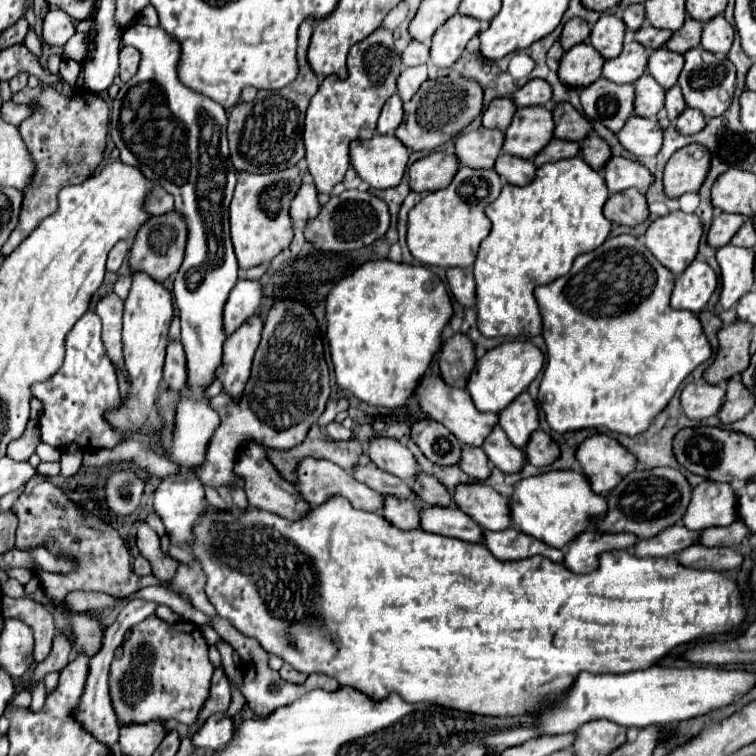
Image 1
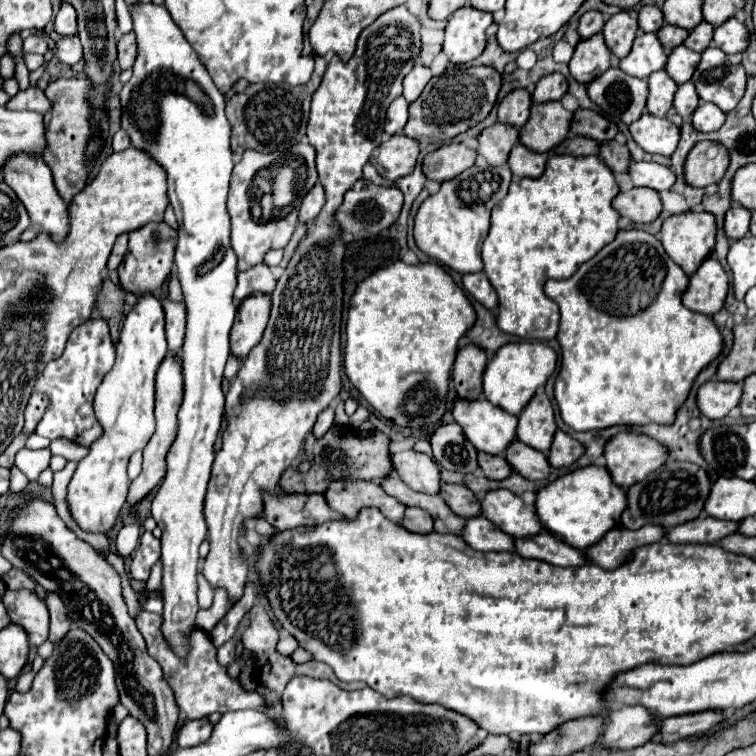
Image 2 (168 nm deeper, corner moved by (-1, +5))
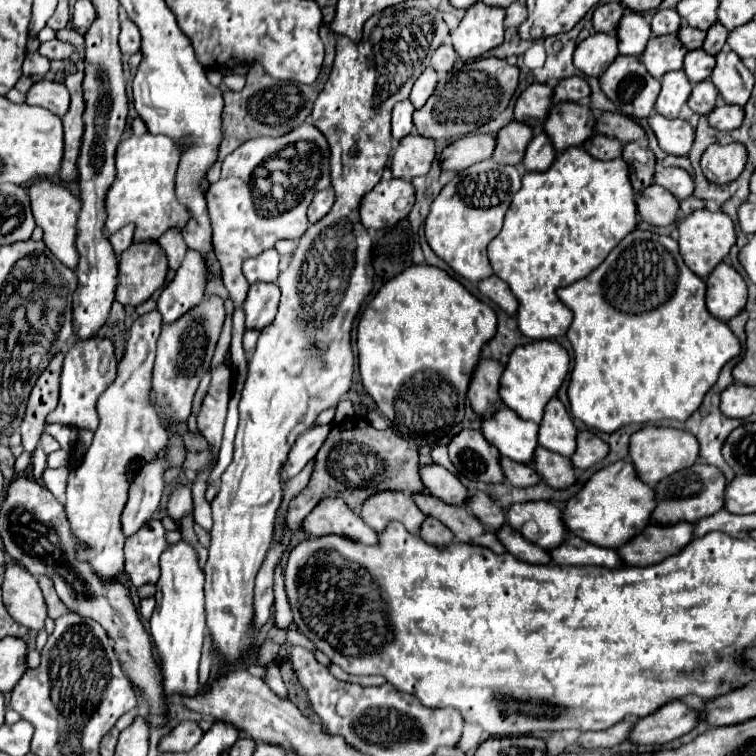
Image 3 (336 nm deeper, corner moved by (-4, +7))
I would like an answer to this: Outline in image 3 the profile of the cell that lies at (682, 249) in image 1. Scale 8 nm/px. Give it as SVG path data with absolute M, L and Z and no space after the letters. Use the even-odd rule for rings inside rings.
M695 210L689 216L681 218L677 224L677 232L679 232L679 252L685 260L685 264L699 276L699 278L707 278L711 274L711 270L723 262L723 258L727 256L729 248L735 242L735 228L733 228L733 220L717 210L717 212L709 212L709 210Z

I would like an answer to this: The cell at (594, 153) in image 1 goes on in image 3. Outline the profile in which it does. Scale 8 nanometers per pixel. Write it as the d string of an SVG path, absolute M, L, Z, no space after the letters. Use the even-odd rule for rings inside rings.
M629 142L629 144L623 146L621 158L629 166L629 178L631 178L631 184L637 192L641 192L645 186L651 184L655 156L649 148L643 148L637 142Z

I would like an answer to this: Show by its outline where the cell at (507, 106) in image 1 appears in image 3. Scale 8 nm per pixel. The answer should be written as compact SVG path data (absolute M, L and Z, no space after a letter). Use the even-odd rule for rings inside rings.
M531 84L523 90L523 94L517 98L517 104L515 104L515 120L517 122L531 122L533 120L533 126L543 124L547 112L549 112L549 106L551 106L551 96L553 96L553 88L545 86L545 84Z

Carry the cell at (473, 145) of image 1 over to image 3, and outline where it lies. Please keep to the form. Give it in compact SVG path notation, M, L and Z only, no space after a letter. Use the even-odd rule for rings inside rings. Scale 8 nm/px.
M509 122L495 134L495 152L493 160L497 164L519 164L521 154L525 152L525 146L533 138L533 132L523 122Z

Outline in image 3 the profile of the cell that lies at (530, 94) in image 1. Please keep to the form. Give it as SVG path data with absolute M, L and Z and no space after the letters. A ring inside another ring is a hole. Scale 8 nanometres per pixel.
M573 76L573 78L565 78L559 80L559 84L553 90L553 102L579 102L581 98L589 96L589 84L585 78Z

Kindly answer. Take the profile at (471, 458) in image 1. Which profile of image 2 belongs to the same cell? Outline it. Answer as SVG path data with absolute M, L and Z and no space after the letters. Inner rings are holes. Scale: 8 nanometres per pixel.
M480 452L478 454L478 462L480 462L480 468L484 470L484 474L490 480L504 480L504 478L508 478L514 472L512 466L508 464L508 460L504 460L500 456L492 456L492 454Z

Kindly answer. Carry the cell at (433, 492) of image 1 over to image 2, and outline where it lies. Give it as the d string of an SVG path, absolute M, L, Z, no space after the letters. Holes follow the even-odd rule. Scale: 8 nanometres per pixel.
M444 484L442 492L440 492L442 500L446 500L446 504L462 518L470 518L470 516L478 516L482 514L480 508L480 500L476 498L476 494L472 490L468 490L464 484Z

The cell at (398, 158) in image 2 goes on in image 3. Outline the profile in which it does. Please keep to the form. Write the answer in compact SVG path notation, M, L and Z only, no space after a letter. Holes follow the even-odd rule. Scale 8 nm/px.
M409 134L399 140L399 146L391 158L391 172L395 178L413 180L429 172L429 166L435 158L435 144L429 138L419 134Z

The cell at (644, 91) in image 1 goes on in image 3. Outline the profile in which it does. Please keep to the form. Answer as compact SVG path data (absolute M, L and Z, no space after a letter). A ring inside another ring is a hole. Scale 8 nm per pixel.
M669 72L661 78L661 92L655 102L655 110L665 118L679 118L681 106L691 94L691 84L685 78L685 72Z

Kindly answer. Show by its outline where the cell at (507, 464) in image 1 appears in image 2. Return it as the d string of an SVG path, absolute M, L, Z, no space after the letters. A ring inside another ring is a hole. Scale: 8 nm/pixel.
M514 440L506 448L506 460L520 476L528 480L546 480L550 476L550 464L546 460L546 454L526 446L520 440Z

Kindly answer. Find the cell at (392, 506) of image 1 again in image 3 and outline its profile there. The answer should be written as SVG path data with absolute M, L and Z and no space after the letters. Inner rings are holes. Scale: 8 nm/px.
M427 516L425 522L421 524L419 536L425 538L425 542L431 542L431 544L437 544L437 546L445 546L445 544L453 542L451 530L443 522L439 522L437 518L431 518L431 516Z

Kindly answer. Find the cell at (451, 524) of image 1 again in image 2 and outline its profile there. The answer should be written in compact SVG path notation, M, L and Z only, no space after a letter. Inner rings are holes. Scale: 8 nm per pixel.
M484 516L466 520L464 540L480 552L514 552L514 538L496 528Z

